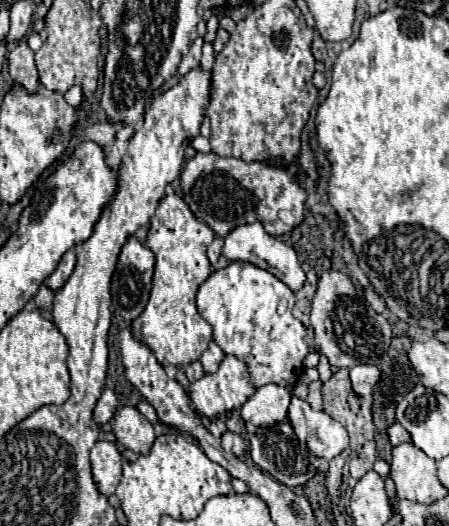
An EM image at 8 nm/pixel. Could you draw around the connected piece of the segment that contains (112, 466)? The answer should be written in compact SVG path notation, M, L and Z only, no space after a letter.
M98 441L90 451L94 483L102 495L112 495L122 479L122 457L114 443Z

